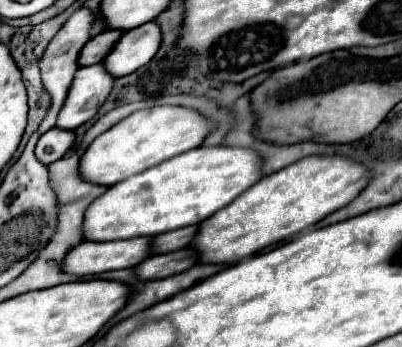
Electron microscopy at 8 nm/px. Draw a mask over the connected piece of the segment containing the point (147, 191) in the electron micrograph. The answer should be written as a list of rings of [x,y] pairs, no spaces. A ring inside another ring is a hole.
[[[200,146],[178,154],[174,160],[166,160],[158,166],[152,166],[136,176],[130,176],[104,192],[96,204],[88,206],[84,216],[84,236],[86,240],[106,242],[106,240],[124,240],[136,236],[158,236],[176,228],[184,228],[190,224],[200,224],[218,210],[226,208],[234,202],[242,192],[252,188],[258,180],[262,180],[260,172],[260,156],[252,152],[252,148],[230,148],[230,146]]]

